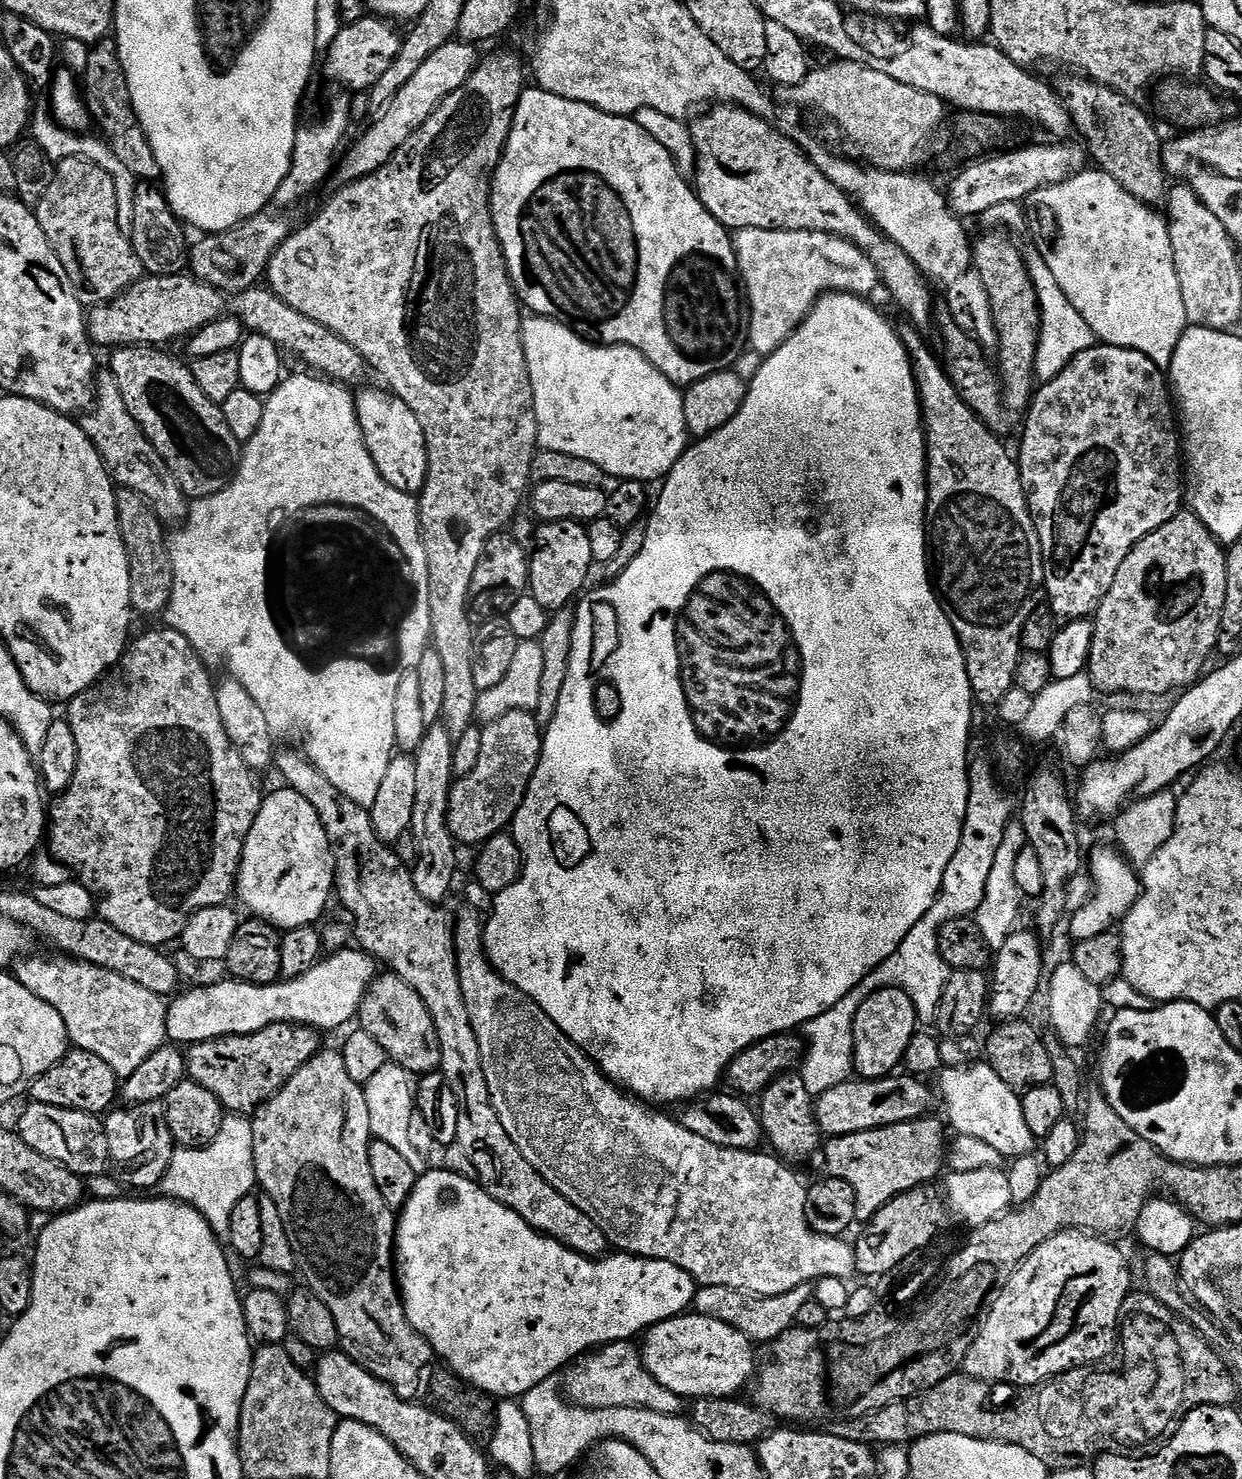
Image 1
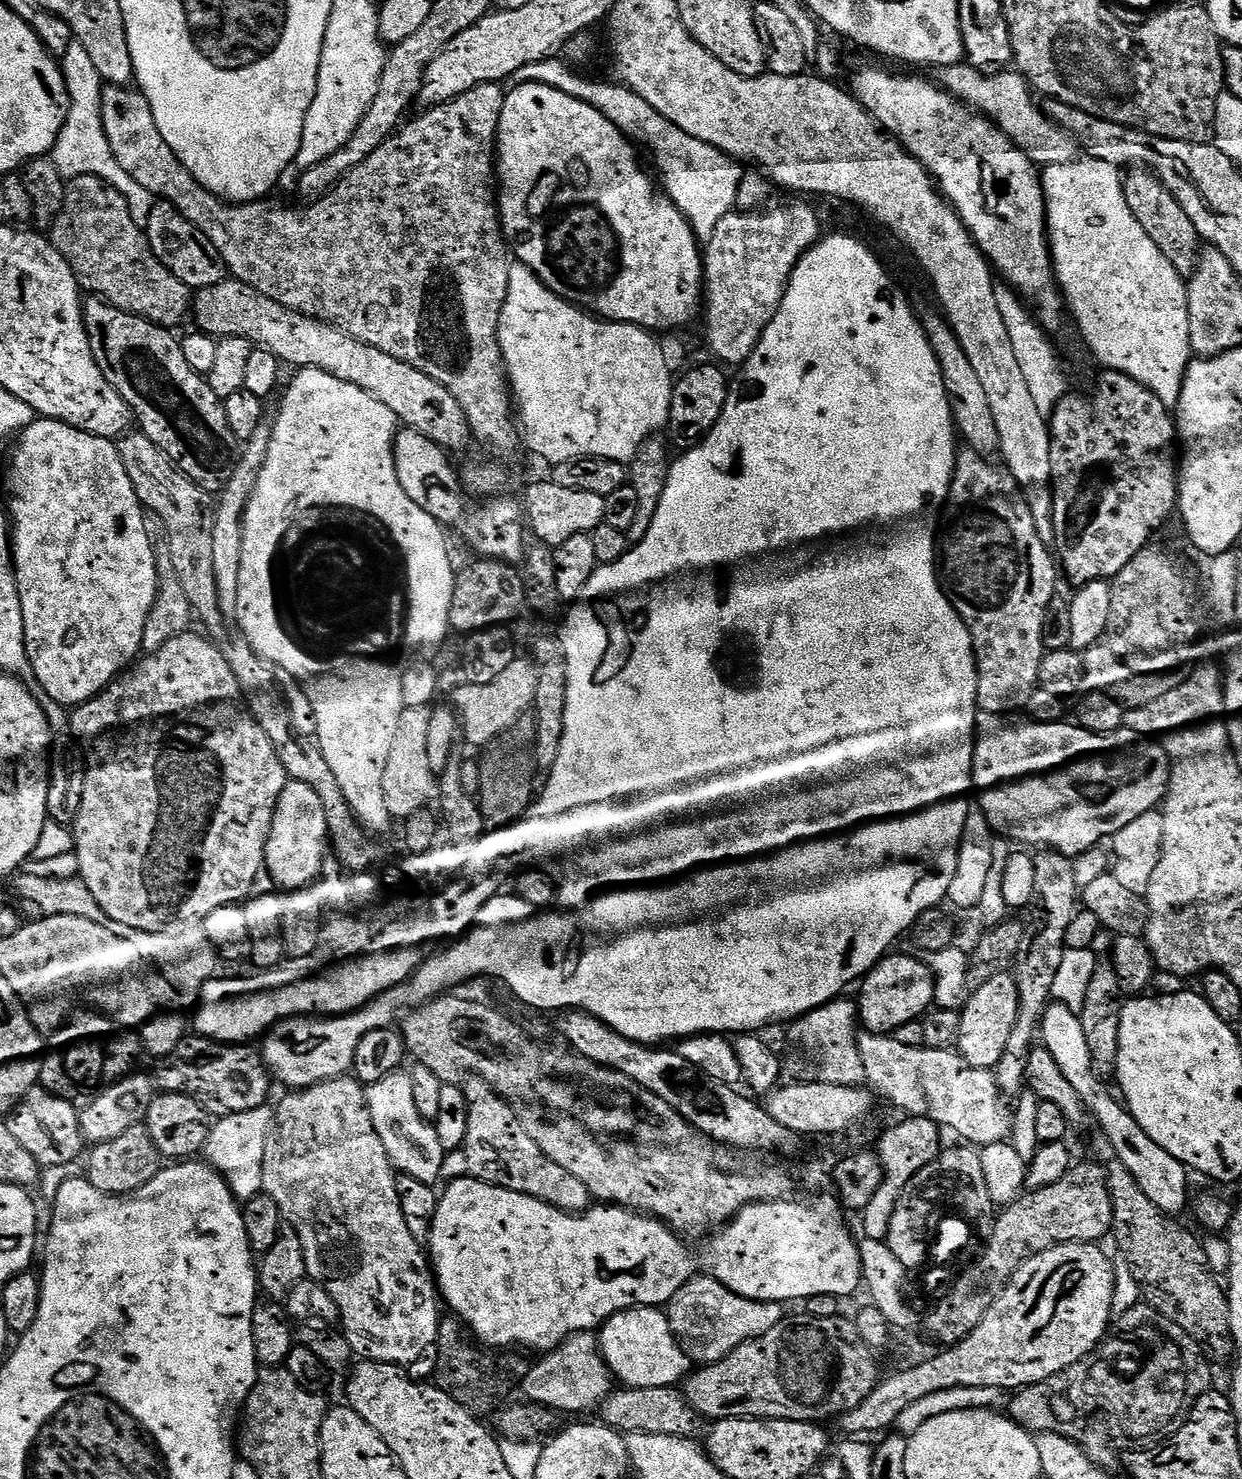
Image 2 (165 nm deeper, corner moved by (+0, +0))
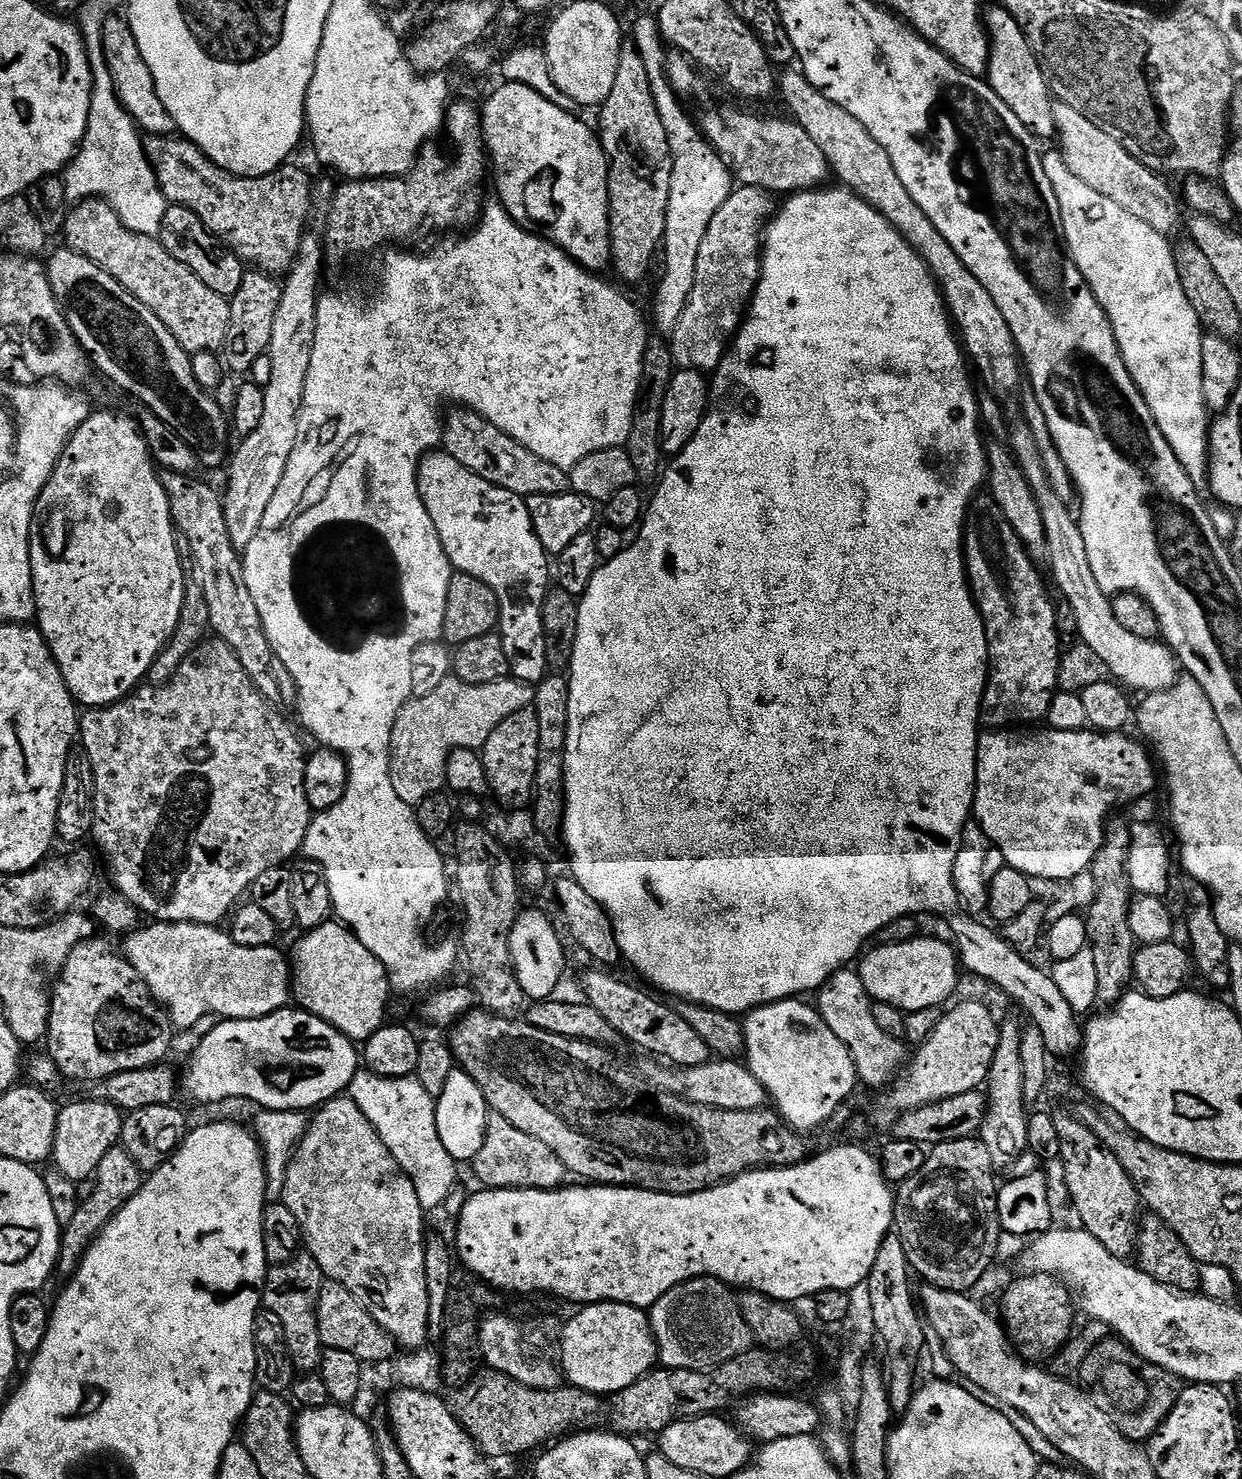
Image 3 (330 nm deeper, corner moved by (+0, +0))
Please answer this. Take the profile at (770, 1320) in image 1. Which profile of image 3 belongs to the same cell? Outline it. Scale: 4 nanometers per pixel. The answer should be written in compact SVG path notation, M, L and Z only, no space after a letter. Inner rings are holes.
M694 1276L674 1286L666 1294L662 1294L662 1298L658 1298L658 1302L650 1309L650 1319L652 1333L656 1339L658 1360L666 1368L706 1372L719 1364L725 1364L727 1360L732 1360L735 1356L741 1356L754 1344L752 1331L746 1326L746 1318L742 1318L737 1293L729 1285L712 1276Z

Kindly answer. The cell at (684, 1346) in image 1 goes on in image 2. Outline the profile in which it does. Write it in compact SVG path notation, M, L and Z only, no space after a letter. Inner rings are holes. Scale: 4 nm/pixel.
M659 1307L627 1308L625 1312L614 1314L599 1329L598 1339L600 1352L604 1355L609 1370L625 1388L653 1388L654 1386L670 1388L679 1385L689 1375L689 1358L682 1350L682 1346L676 1341L675 1334L670 1330L667 1315Z

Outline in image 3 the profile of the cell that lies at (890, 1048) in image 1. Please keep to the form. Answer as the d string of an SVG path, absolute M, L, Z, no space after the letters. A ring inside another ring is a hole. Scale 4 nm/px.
M924 939L881 944L874 947L873 952L863 953L858 971L875 1003L889 1004L907 1014L926 1010L927 1007L941 1007L953 999L951 996L956 992L956 979L962 976L958 967L958 953L949 941L947 944L944 940Z

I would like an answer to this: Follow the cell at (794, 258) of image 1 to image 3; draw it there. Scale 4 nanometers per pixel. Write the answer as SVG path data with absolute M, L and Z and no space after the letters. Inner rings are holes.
M737 187L722 202L722 210L710 218L710 226L706 226L706 238L702 238L702 247L698 249L698 266L694 266L694 290L690 290L690 298L686 302L686 310L682 310L682 318L678 318L678 326L670 334L672 358L677 369L692 368L705 374L715 373L720 361L726 355L730 341L740 330L746 316L746 309L756 293L756 284L760 281L762 263L762 241L769 220L777 211L773 193L762 188Z

